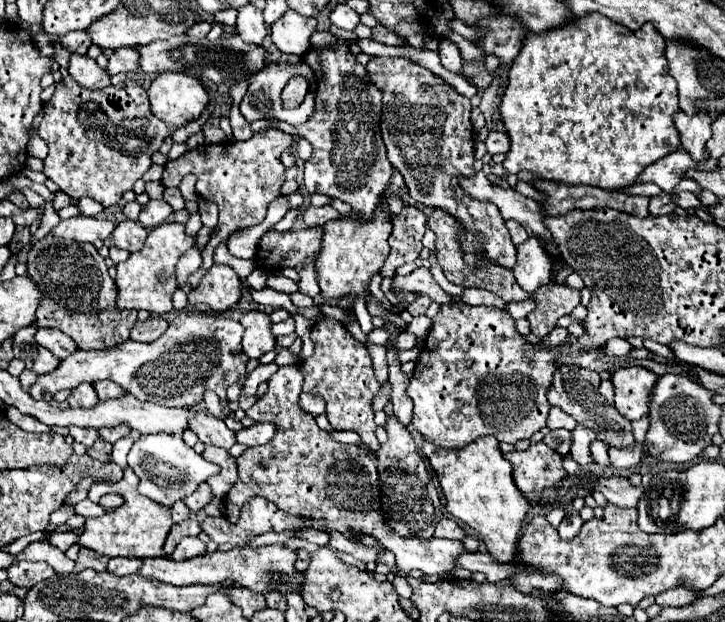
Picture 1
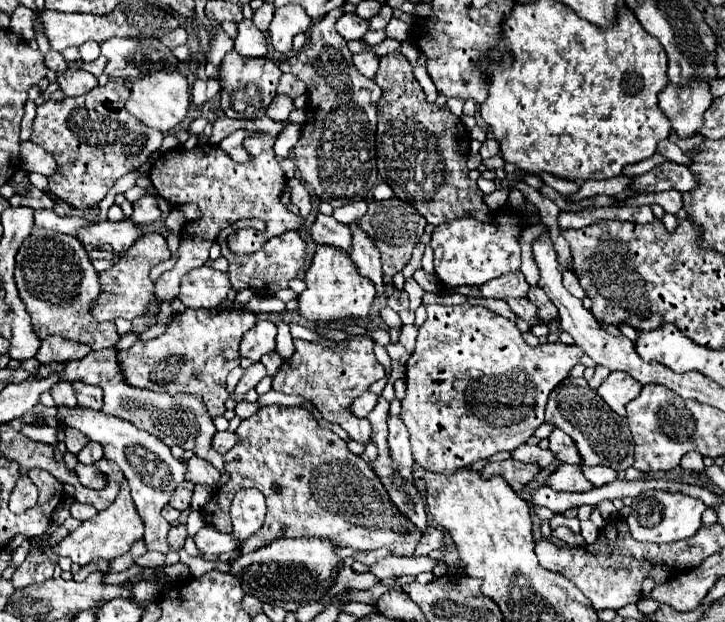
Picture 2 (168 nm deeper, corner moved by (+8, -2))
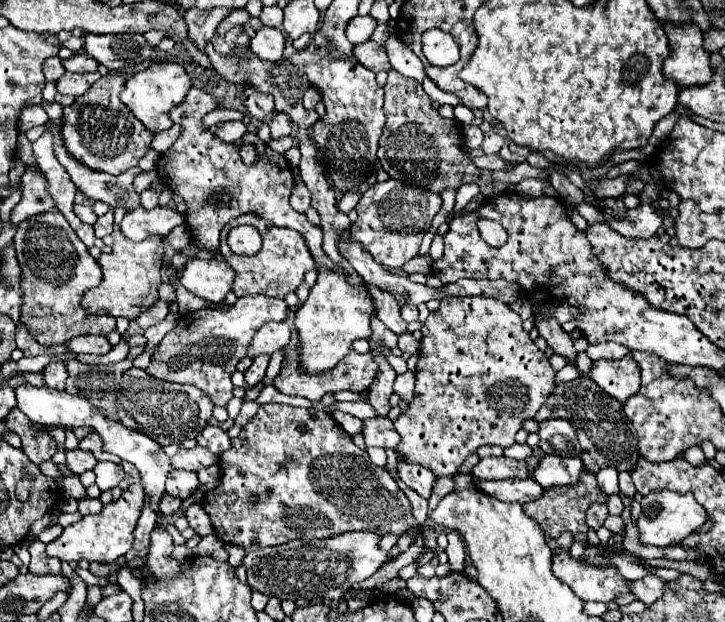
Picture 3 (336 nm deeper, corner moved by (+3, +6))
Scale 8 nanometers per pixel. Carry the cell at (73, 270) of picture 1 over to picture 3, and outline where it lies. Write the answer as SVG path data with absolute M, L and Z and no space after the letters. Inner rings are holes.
M58 209L22 221L18 225L14 245L24 277L22 323L40 345L62 345L76 335L108 337L112 331L116 331L114 317L90 315L80 309L80 299L84 297L86 289L102 283L102 269Z

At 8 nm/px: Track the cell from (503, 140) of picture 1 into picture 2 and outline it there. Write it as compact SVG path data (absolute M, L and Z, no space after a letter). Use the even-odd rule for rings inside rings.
M487 139L487 141L481 145L481 151L479 151L479 155L481 155L483 159L489 159L489 157L495 157L495 155L499 155L499 143L497 143L495 139Z

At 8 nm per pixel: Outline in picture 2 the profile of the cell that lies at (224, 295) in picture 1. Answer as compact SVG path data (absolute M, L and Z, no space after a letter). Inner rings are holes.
M199 267L189 271L181 279L179 299L193 309L215 309L231 291L227 273L215 271L213 267Z

